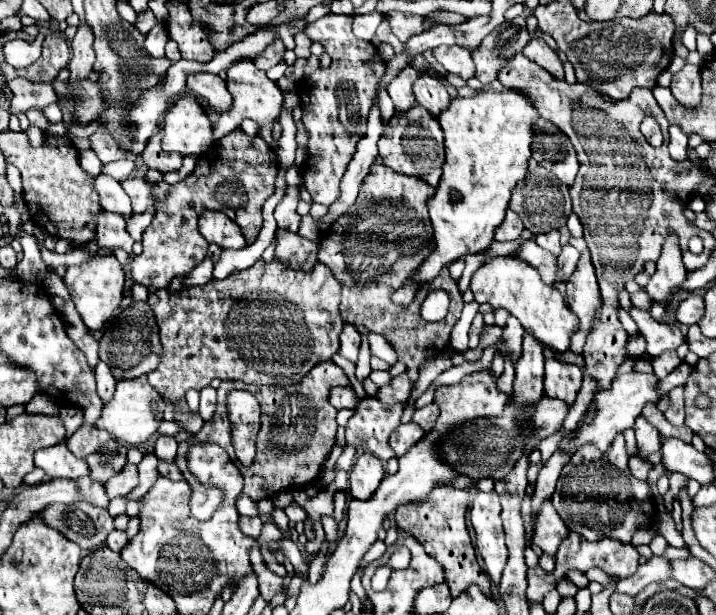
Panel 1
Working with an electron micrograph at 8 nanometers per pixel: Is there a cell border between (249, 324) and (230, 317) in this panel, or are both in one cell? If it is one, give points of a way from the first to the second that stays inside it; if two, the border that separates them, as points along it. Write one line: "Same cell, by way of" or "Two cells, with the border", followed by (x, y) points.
Same cell, by way of (244, 311)

